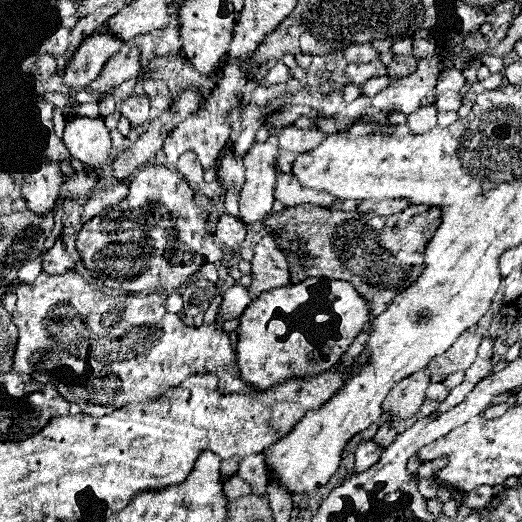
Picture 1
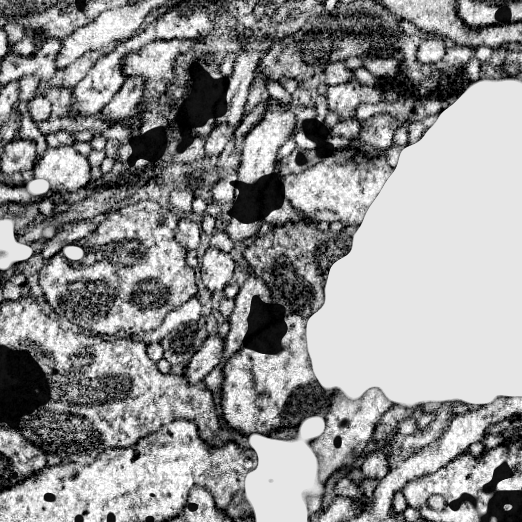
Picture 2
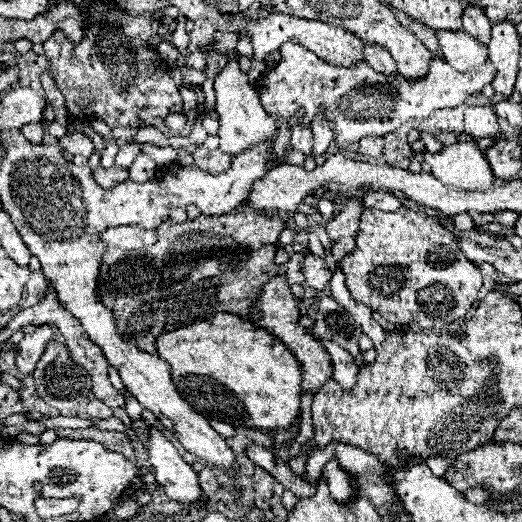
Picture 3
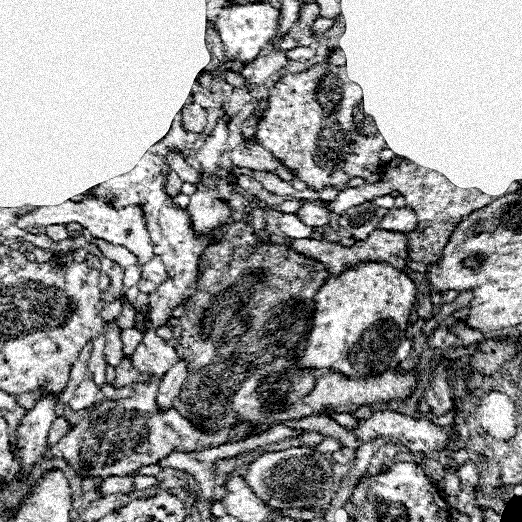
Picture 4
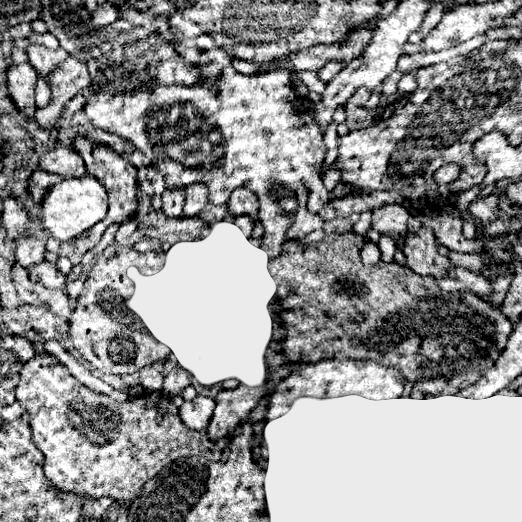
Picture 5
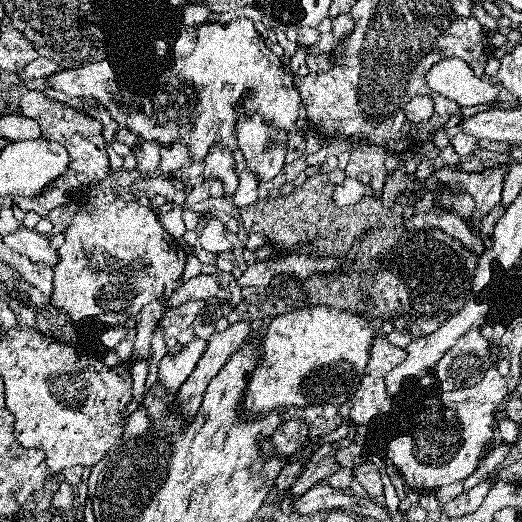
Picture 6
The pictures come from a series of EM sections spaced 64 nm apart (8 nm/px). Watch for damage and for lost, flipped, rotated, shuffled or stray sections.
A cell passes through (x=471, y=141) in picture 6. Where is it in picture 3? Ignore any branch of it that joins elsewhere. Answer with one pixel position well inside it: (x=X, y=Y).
(x=74, y=143)

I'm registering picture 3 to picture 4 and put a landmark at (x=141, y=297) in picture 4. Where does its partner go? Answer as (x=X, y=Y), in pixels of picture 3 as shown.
(x=187, y=163)

